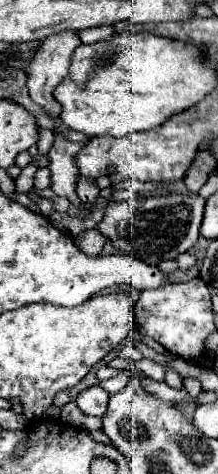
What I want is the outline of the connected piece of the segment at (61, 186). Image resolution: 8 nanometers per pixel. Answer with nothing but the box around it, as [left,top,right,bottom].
[48,135,92,210]

